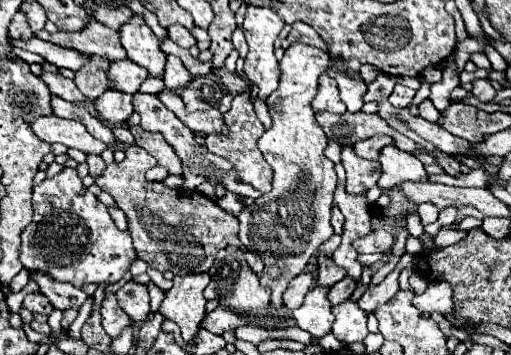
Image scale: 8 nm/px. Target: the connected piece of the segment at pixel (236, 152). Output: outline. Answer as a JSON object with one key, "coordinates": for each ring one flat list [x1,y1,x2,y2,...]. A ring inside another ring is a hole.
{"coordinates":[[243,92,243,94,237,94,233,98,233,104,231,104,231,110,223,114,225,120,227,120,227,126,229,126,229,134,227,136,207,136,207,150,229,160,237,172,237,180,239,182,245,182,245,184,251,184,253,188,257,188,259,192,269,192,271,190,271,178,273,178,273,168,265,162,263,154,259,152,257,148,257,140,259,136,265,132,263,130,263,124,259,122,259,118,255,116,255,110,253,110,253,104,249,100,249,92]]}

